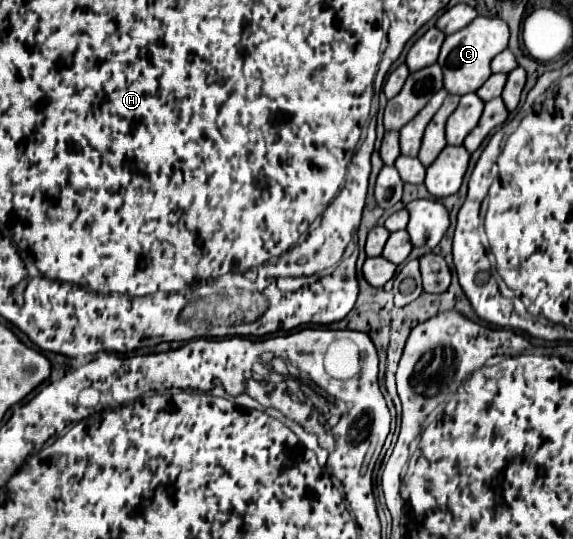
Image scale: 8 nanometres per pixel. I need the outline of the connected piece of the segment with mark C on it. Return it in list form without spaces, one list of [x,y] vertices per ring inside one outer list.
[[[477,17],[469,27],[445,37],[437,63],[443,69],[443,87],[447,89],[447,93],[465,95],[477,91],[491,75],[489,61],[493,59],[493,55],[507,49],[507,41],[509,41],[509,27],[505,21],[497,17]]]

